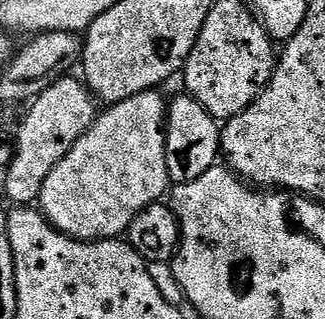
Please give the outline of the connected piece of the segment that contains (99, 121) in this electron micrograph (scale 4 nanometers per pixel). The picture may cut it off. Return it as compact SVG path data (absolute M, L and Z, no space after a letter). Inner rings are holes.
M160 89L144 90L135 96L131 96L122 102L112 103L108 108L102 109L98 113L97 118L91 124L88 132L74 144L67 156L63 156L63 160L59 160L59 164L55 164L55 168L51 168L51 176L47 176L47 180L41 189L39 199L39 209L45 218L56 230L66 234L69 238L80 238L83 242L95 242L98 240L117 240L128 231L129 225L135 220L135 216L139 212L143 212L145 206L151 206L162 201L161 198L166 197L167 191L170 189L169 173L167 172L167 160L165 159L165 124L167 121L167 98L161 95Z

